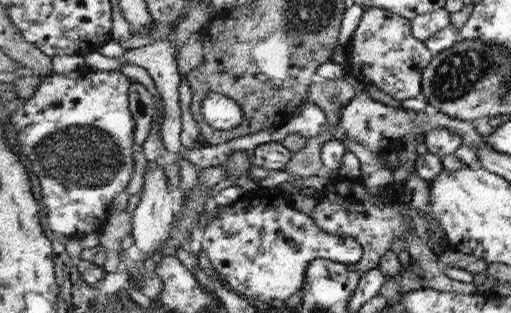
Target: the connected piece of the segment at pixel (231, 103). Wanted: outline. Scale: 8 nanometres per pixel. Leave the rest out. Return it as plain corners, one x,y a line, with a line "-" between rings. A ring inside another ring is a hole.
208,91
203,98
202,111
204,120
216,130
232,130
244,120
236,101
214,91

